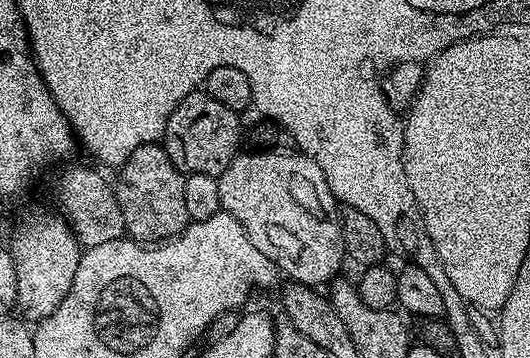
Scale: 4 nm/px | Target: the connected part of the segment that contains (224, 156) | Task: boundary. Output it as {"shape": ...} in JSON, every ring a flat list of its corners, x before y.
{"shape":[[205,92,190,94,185,96,185,100,181,100,181,104,177,104,177,108,173,108,161,145,172,164,184,175,221,175,241,150,239,118,236,111,225,108,225,104,217,104,217,100,213,100]]}

